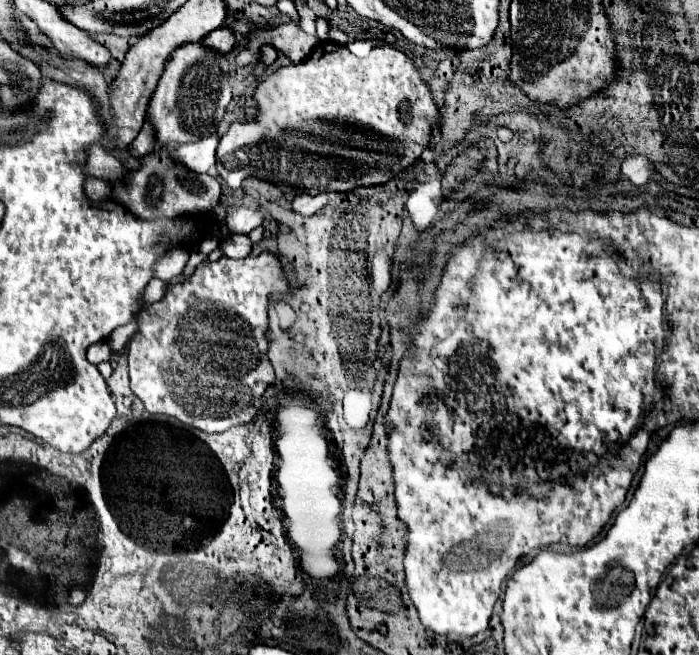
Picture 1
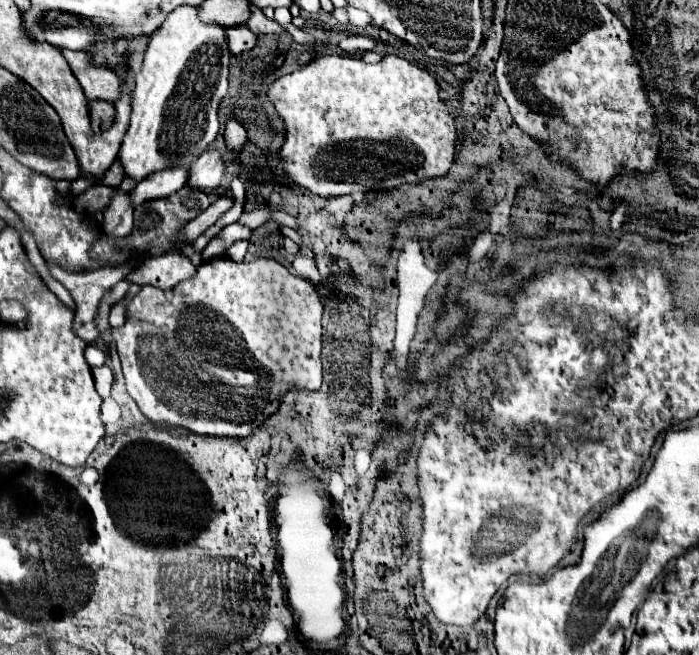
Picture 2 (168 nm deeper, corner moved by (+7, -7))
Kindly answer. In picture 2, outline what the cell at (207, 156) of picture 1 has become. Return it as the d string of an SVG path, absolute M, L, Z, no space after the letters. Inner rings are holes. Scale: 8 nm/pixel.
M167 167L157 173L151 173L143 181L139 181L137 189L131 191L133 207L149 201L151 197L169 197L171 193L179 191L189 179L189 167Z

